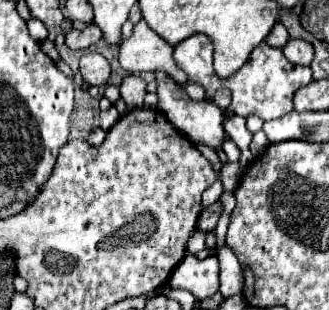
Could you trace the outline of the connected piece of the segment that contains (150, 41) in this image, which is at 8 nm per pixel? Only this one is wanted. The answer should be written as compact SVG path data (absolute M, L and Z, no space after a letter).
M143 19L133 27L133 35L121 43L119 63L129 73L165 71L177 83L187 81L187 77L173 63L173 47L151 31Z

